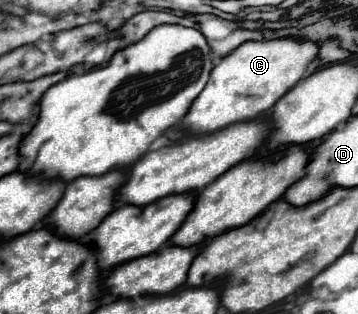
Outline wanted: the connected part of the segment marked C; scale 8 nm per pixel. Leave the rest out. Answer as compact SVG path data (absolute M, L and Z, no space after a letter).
M282 37L242 43L212 69L208 85L182 119L182 129L186 129L188 135L214 133L236 121L248 121L268 113L272 105L306 75L310 63L318 59L318 53L320 45L310 39Z

